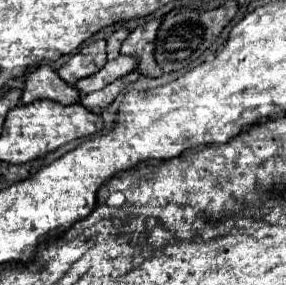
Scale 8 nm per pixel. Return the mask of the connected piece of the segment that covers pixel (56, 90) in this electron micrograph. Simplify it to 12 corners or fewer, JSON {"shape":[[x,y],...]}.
{"shape":[[39,66],[25,82],[23,102],[79,102],[51,66]]}

